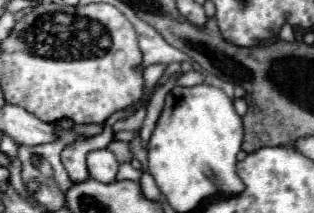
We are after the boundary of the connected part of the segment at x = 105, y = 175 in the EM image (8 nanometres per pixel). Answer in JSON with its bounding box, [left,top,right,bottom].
[88,148,118,182]

